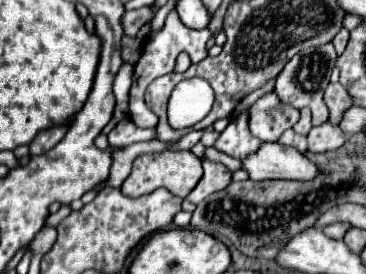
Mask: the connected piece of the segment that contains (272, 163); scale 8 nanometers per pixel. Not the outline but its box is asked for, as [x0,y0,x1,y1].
[243,142,323,180]

